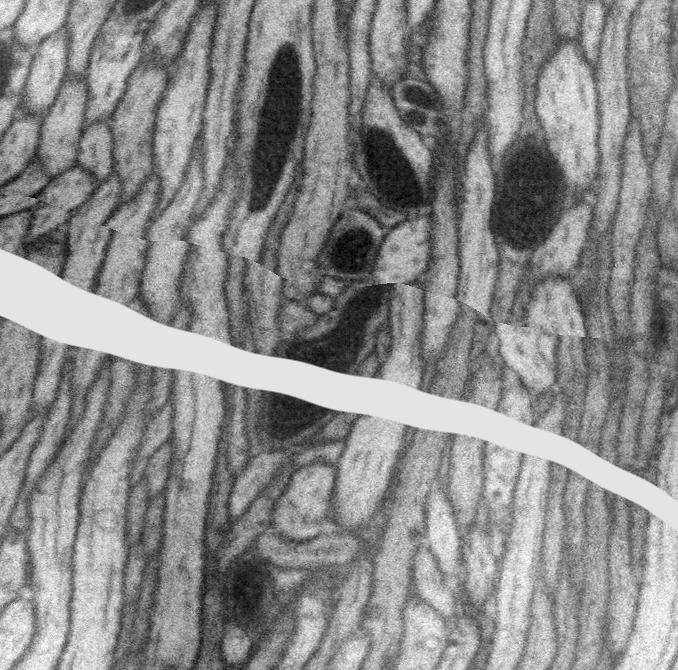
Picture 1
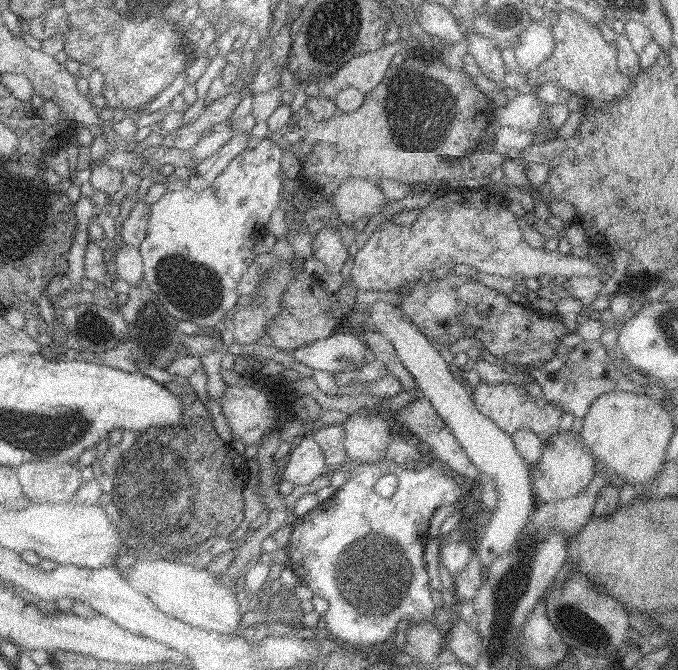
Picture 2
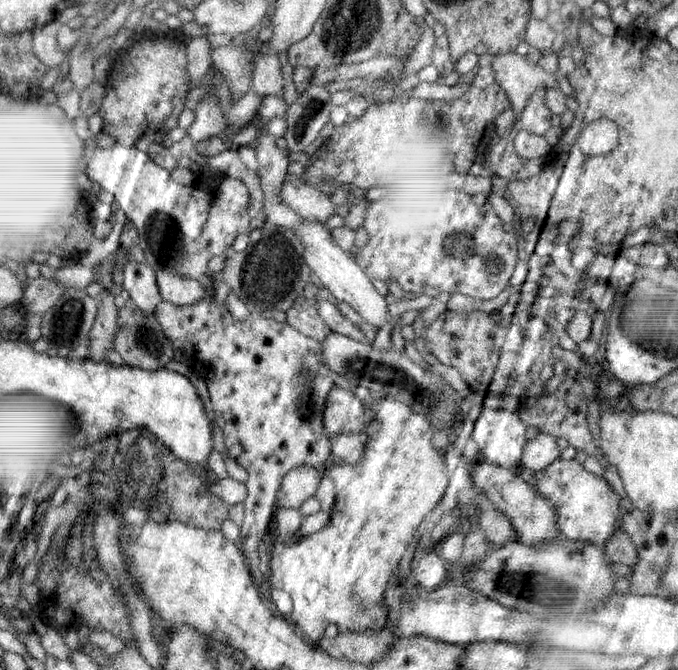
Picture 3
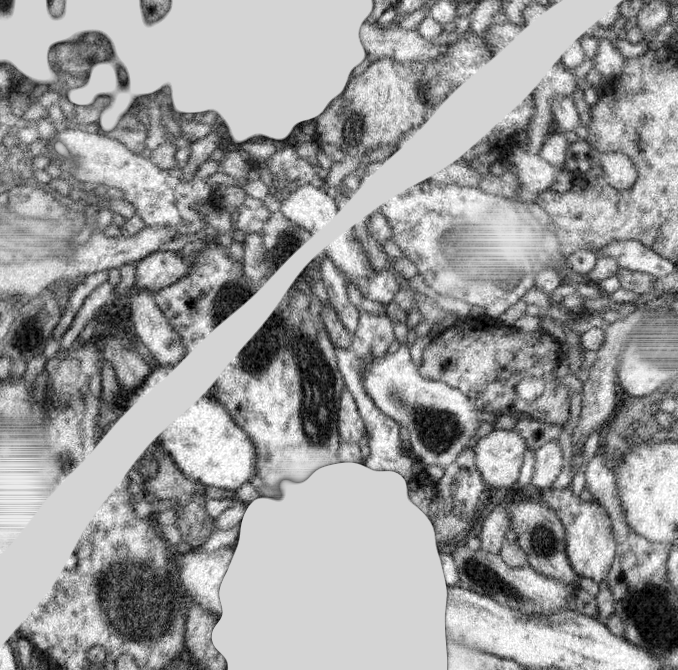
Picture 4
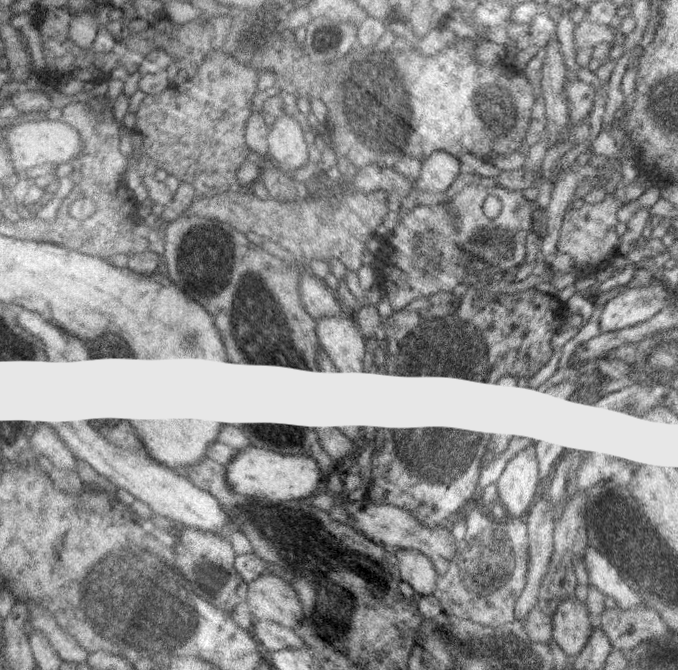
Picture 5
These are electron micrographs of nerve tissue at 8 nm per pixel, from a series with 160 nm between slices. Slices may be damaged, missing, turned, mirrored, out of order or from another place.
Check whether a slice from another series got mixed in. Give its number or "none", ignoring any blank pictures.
1

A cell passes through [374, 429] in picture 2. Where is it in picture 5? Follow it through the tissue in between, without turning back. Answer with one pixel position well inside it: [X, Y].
[342, 342]

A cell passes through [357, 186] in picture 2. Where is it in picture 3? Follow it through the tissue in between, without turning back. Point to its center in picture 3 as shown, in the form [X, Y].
[310, 203]

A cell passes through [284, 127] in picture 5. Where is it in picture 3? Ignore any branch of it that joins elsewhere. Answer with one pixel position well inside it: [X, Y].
[340, 274]

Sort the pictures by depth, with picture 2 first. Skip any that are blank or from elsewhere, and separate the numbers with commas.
2, 3, 4, 5

